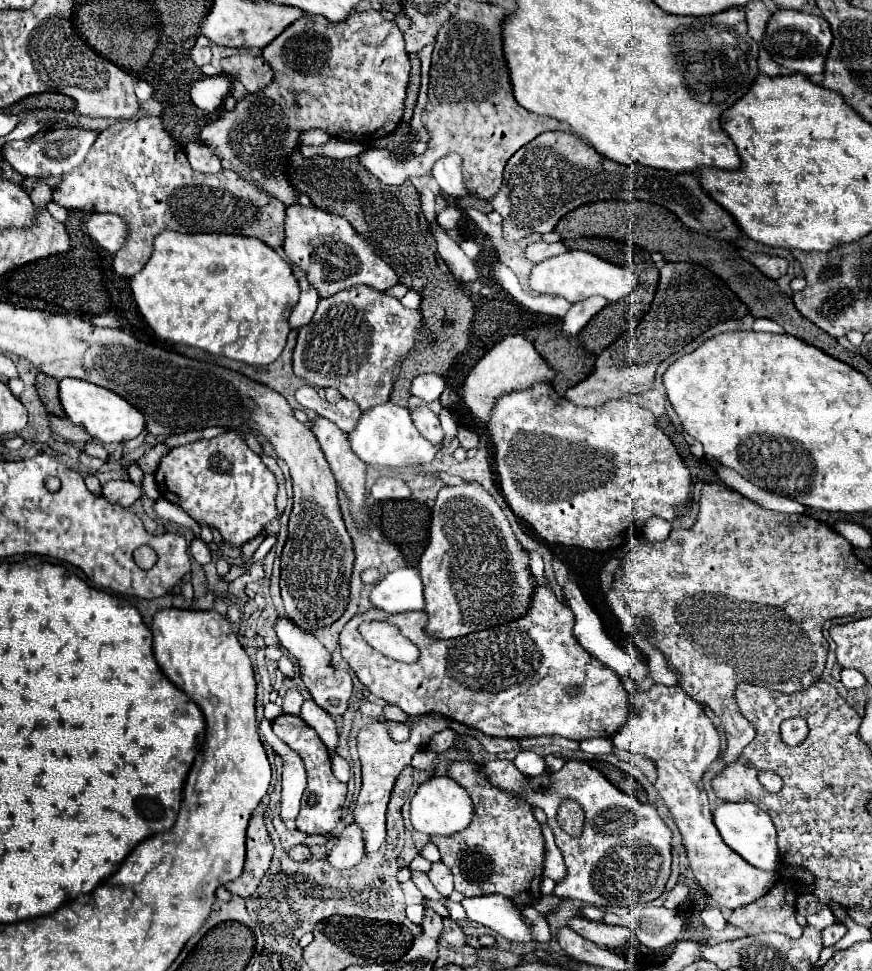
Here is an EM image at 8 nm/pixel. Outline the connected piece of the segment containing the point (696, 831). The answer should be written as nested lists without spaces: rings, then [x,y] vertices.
[[[656,684],[646,692],[632,692],[628,706],[630,706],[628,720],[612,736],[612,742],[620,750],[628,750],[628,752],[634,752],[634,754],[648,756],[656,764],[658,780],[656,780],[654,786],[660,792],[660,796],[664,798],[666,806],[670,808],[670,812],[672,812],[682,836],[684,836],[684,846],[688,850],[690,866],[692,866],[692,872],[698,878],[700,886],[710,894],[714,904],[730,908],[730,910],[736,910],[744,904],[754,902],[758,894],[760,896],[766,894],[772,888],[772,884],[776,882],[774,872],[758,870],[758,868],[750,866],[746,860],[742,860],[734,850],[730,850],[724,844],[724,840],[720,838],[720,832],[716,830],[716,826],[712,822],[712,814],[710,814],[710,806],[708,806],[708,794],[702,786],[702,776],[704,776],[706,768],[720,754],[720,736],[718,736],[712,720],[704,714],[704,708],[698,702],[694,702],[680,686],[662,686],[662,684]]]

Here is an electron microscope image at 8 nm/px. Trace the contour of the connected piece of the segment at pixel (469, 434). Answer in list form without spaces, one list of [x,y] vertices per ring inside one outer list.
[[[458,428],[458,440],[460,440],[460,446],[466,450],[478,446],[478,434],[468,428]]]

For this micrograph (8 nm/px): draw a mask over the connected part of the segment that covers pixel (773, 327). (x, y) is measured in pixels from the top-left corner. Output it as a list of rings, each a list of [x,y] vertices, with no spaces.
[[[756,318],[752,330],[754,332],[774,332],[774,334],[782,334],[784,332],[784,328],[778,322],[768,320],[768,318]]]

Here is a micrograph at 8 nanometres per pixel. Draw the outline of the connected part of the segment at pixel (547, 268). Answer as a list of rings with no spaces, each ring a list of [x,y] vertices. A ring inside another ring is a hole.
[[[572,250],[572,252],[560,254],[560,256],[548,258],[544,262],[538,262],[530,274],[530,286],[538,294],[562,296],[572,304],[586,300],[590,296],[604,296],[608,302],[618,302],[620,298],[624,298],[636,290],[638,280],[632,274],[632,270],[626,266],[610,264],[610,262],[590,254],[590,252]]]

